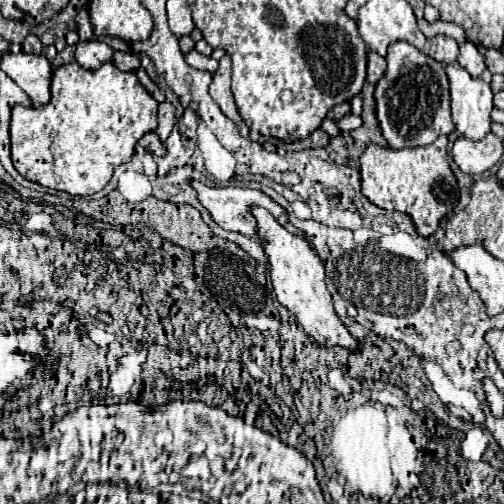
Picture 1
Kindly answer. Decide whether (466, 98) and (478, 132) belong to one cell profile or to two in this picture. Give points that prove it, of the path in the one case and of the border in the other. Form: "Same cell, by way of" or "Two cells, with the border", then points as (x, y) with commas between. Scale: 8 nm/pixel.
Same cell, by way of (477, 114)

